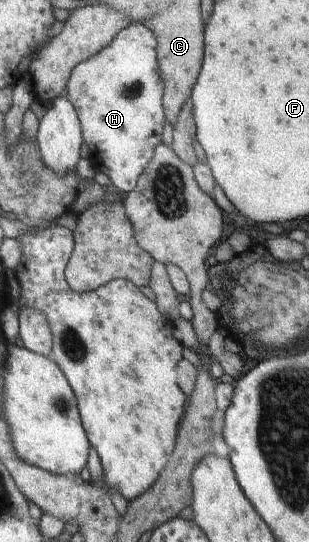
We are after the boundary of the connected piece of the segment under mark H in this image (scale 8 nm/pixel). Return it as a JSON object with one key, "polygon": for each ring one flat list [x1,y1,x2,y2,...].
{"polygon":[[131,23,115,37,115,40,97,56,75,67,69,84,69,100,78,110,83,127,83,136,91,150,91,164,95,172,103,172,112,186,121,194,130,193,138,185,139,177,155,156,155,151,163,142,166,107,166,89,160,69,158,38,145,23]]}

